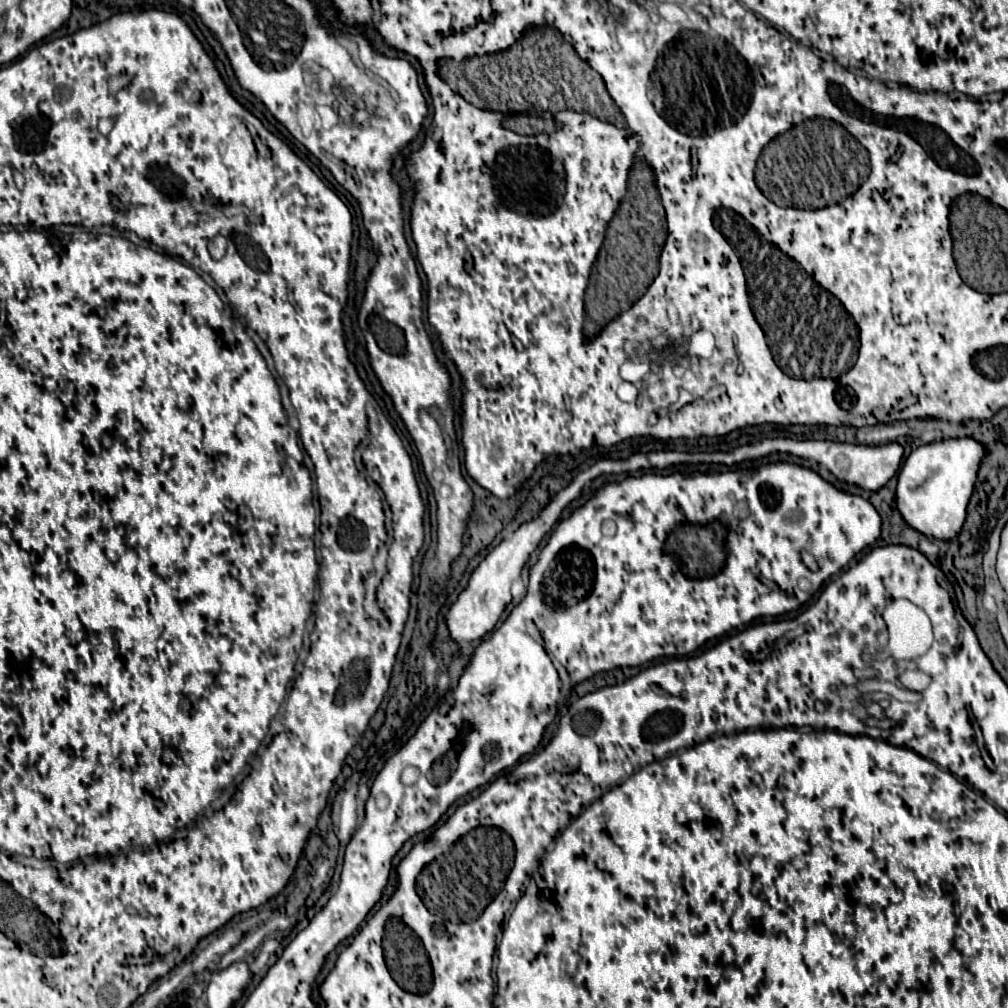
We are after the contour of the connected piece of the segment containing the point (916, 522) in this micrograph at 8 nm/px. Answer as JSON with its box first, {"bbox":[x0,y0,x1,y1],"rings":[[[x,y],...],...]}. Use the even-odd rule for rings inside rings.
{"bbox":[897,436,987,540],"rings":[[[971,436],[947,438],[915,448],[905,460],[897,482],[897,508],[909,526],[939,540],[955,538],[965,522],[977,470],[985,456],[987,446]]]}

